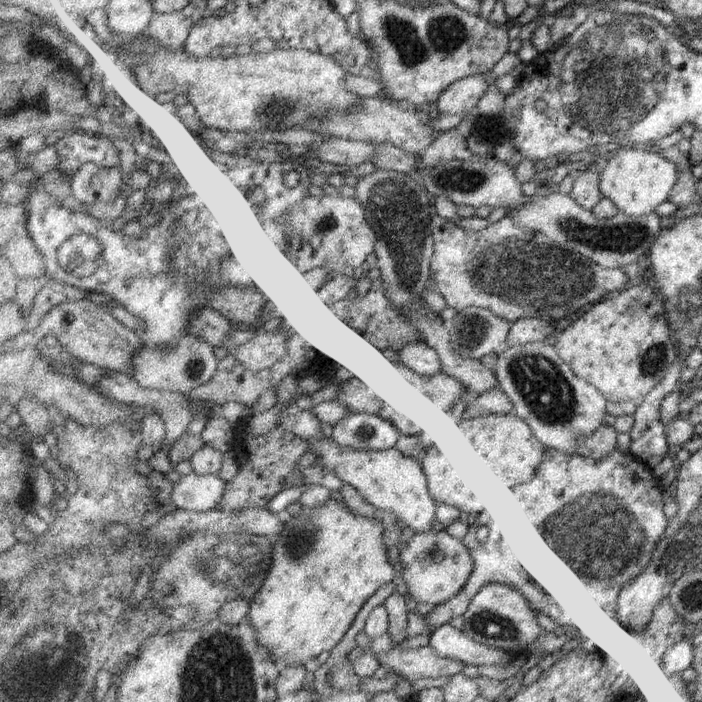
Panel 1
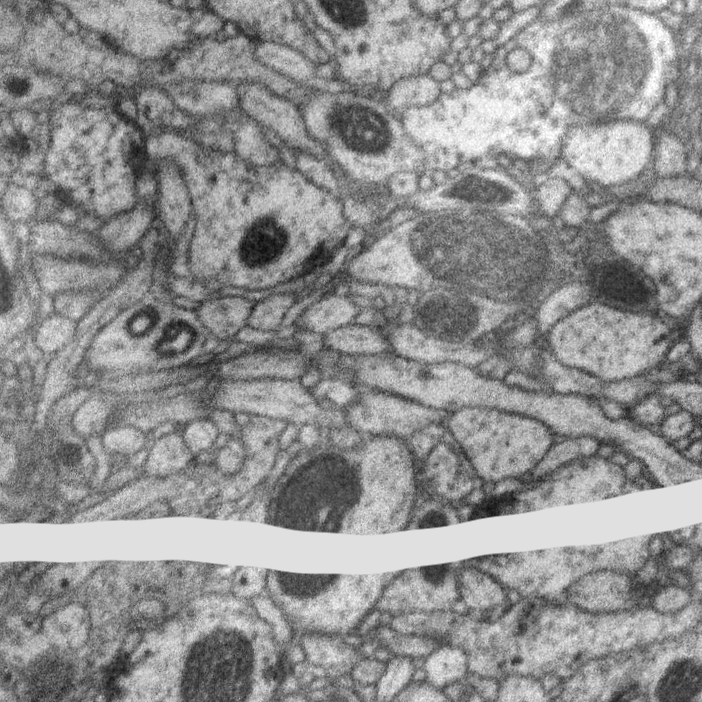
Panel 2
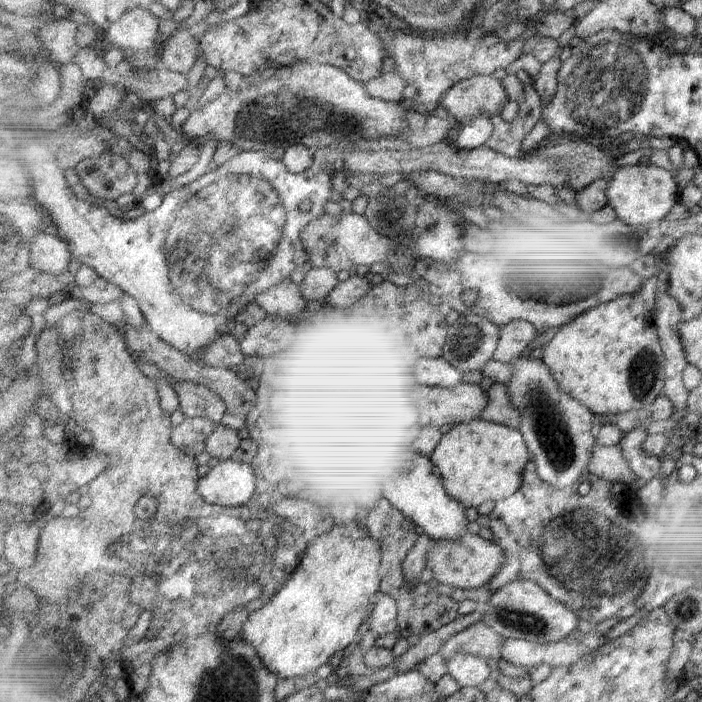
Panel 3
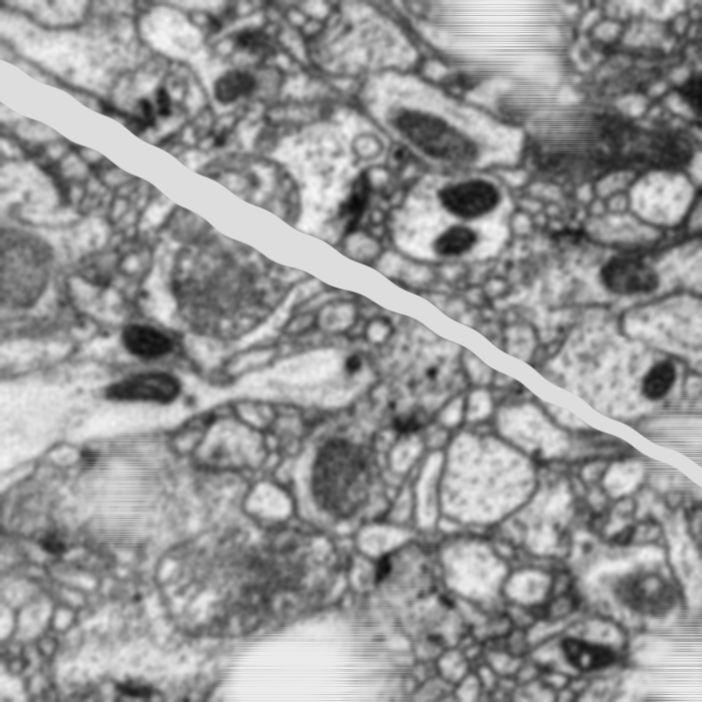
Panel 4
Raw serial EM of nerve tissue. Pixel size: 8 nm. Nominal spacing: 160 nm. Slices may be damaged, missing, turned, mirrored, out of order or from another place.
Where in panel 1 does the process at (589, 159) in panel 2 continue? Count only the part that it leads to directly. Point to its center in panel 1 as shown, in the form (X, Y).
(639, 180)

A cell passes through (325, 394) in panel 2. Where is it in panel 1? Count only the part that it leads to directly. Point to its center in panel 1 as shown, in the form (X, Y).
(360, 431)

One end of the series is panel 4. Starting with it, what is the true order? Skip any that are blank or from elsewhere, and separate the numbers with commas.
4, 3, 1, 2

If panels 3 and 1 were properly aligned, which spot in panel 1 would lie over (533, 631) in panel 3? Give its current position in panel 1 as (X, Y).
(521, 641)

